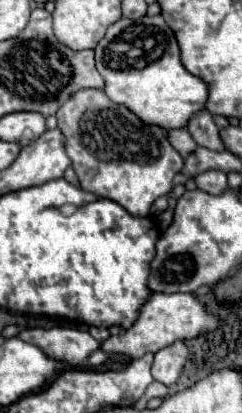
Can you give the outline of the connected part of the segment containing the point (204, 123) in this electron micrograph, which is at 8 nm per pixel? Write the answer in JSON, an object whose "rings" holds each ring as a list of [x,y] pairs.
{"rings":[[[201,109],[187,125],[187,131],[195,139],[197,145],[213,149],[213,151],[223,151],[223,141],[219,139],[219,129],[207,109]]]}

